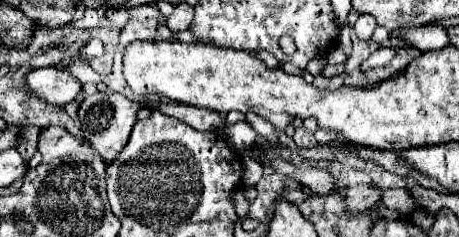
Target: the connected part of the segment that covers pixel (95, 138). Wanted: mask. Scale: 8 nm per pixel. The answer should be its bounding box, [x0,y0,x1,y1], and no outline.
[79,93,141,163]

